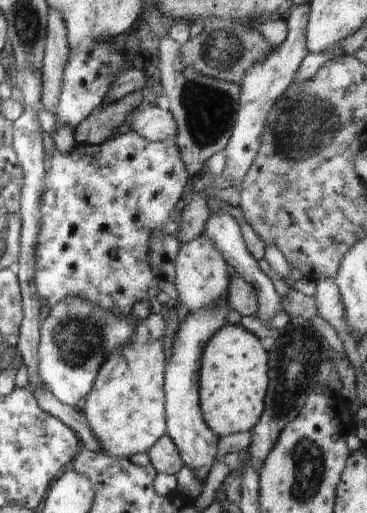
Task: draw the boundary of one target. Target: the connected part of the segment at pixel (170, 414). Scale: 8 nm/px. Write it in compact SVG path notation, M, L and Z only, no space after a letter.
M226 298L215 305L189 312L181 322L173 338L173 345L169 347L167 365L165 366L165 421L166 434L174 441L180 453L182 462L202 481L211 470L214 463L218 437L210 430L203 419L199 395L199 370L202 353L206 343L227 322L230 308Z

